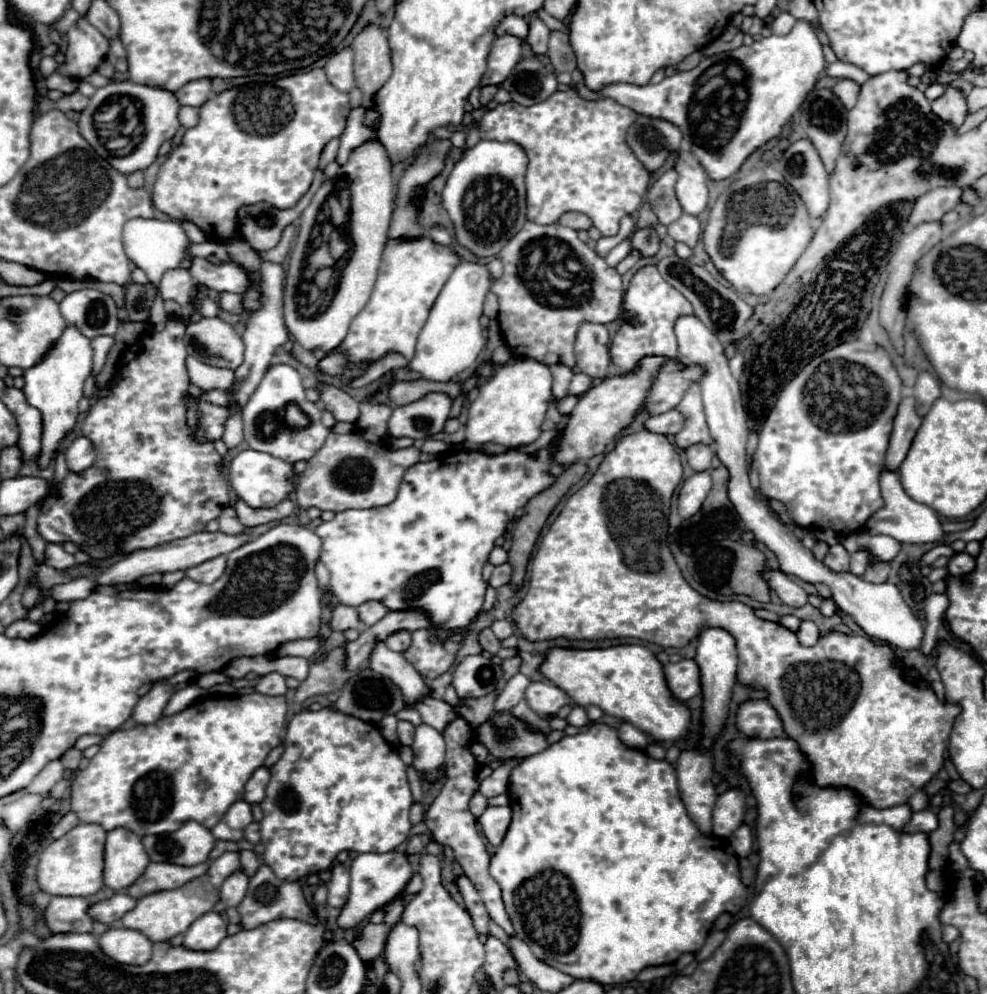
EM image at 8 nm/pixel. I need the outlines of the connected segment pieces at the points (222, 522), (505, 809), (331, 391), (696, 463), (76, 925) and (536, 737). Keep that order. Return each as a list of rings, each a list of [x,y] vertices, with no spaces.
[[[235,508],[223,510],[223,514],[219,516],[219,526],[221,526],[221,532],[225,534],[241,534],[245,530],[245,526],[239,522],[235,514]]]
[[[489,806],[481,814],[479,824],[481,824],[487,840],[493,846],[499,846],[509,830],[509,824],[511,824],[511,808],[509,806]]]
[[[321,382],[317,386],[319,398],[325,404],[325,410],[329,410],[337,422],[351,422],[355,424],[359,420],[359,404],[341,388],[333,384]]]
[[[695,444],[695,446],[687,448],[687,462],[695,472],[709,470],[711,458],[713,458],[713,450],[707,444]]]
[[[53,896],[45,908],[45,922],[51,932],[91,932],[93,918],[87,914],[91,902],[81,896]]]
[[[509,712],[497,714],[491,720],[483,722],[477,728],[477,738],[501,762],[507,762],[515,756],[527,758],[543,752],[549,746],[543,734],[529,730],[527,724]]]

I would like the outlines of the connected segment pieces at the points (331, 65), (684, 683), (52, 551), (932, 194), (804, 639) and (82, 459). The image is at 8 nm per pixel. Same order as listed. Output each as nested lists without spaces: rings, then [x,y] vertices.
[[[345,48],[337,54],[333,54],[325,64],[327,80],[341,92],[349,92],[355,88],[355,76],[353,76],[353,50]]]
[[[683,658],[677,664],[665,666],[665,676],[669,682],[669,688],[677,700],[689,700],[697,694],[701,694],[701,674],[695,660]]]
[[[47,544],[45,564],[51,568],[57,568],[57,570],[67,570],[75,564],[75,558],[71,554],[67,554],[59,544]]]
[[[957,186],[929,190],[915,202],[909,224],[917,226],[919,222],[931,222],[935,218],[941,218],[951,208],[959,208],[961,194],[963,194],[963,188],[957,188]]]
[[[801,622],[797,630],[797,638],[803,646],[815,646],[815,642],[821,638],[821,632],[815,626],[815,622]]]
[[[79,436],[67,448],[65,458],[67,458],[67,468],[71,472],[87,470],[87,466],[91,466],[91,462],[95,462],[95,448],[93,448],[93,444],[91,444],[89,438]]]

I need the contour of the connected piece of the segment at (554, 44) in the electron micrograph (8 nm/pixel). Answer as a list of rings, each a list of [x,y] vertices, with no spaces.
[[[557,30],[551,32],[547,56],[551,58],[555,72],[573,72],[577,68],[577,58],[569,44],[569,36],[565,36],[563,32],[557,32]]]

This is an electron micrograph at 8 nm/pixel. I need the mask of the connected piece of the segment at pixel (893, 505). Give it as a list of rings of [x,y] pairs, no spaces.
[[[887,470],[881,474],[881,494],[885,500],[885,506],[881,510],[877,510],[865,524],[865,530],[869,534],[887,534],[893,536],[899,542],[939,542],[943,538],[943,528],[941,528],[941,520],[939,516],[929,508],[923,506],[919,502],[915,502],[913,498],[909,498],[901,486],[899,474],[887,474]]]

